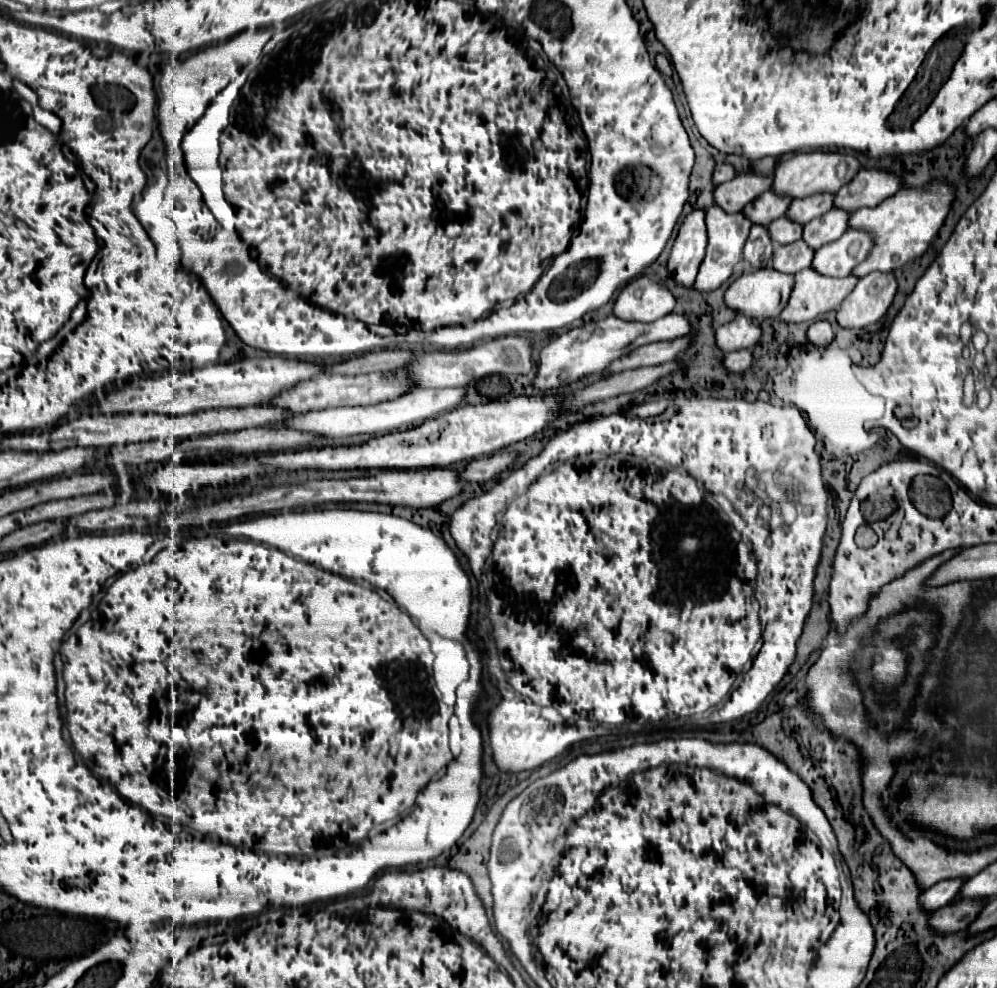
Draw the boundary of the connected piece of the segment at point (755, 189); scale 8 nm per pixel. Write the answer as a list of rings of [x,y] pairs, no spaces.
[[[739,174],[715,188],[715,204],[725,212],[741,212],[745,204],[753,202],[761,192],[771,188],[771,178],[759,174]]]

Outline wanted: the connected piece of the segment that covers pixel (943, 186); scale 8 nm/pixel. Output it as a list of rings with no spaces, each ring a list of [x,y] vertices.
[[[933,180],[927,188],[901,188],[895,196],[889,196],[883,200],[877,208],[861,208],[851,214],[849,228],[865,230],[869,236],[873,236],[873,246],[859,266],[853,268],[853,276],[863,278],[873,270],[879,272],[893,272],[895,268],[901,268],[909,260],[919,258],[931,244],[931,240],[937,236],[949,206],[953,200],[953,188],[947,182]]]

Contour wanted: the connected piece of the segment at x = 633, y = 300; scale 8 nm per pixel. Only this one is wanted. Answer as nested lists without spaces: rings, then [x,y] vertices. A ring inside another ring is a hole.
[[[641,276],[627,284],[615,300],[613,314],[627,322],[655,322],[675,308],[675,300],[657,280]]]

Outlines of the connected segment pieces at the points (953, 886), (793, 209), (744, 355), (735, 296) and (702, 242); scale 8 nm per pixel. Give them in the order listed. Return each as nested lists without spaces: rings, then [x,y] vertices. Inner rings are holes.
[[[945,880],[945,882],[935,884],[935,888],[929,888],[929,890],[925,890],[925,892],[919,896],[919,906],[921,906],[927,914],[931,914],[931,912],[935,912],[935,910],[951,904],[953,898],[957,896],[961,884],[963,884],[963,880],[949,880],[949,882]]]
[[[811,196],[805,200],[793,200],[785,216],[803,226],[803,224],[823,216],[831,208],[833,208],[833,196]]]
[[[739,350],[739,352],[731,352],[723,358],[723,368],[731,374],[739,374],[745,372],[749,366],[753,364],[753,356],[751,350]]]
[[[763,268],[745,272],[725,292],[725,306],[753,320],[777,318],[789,300],[793,276]]]
[[[693,210],[681,224],[679,236],[673,244],[667,270],[681,286],[693,286],[699,264],[705,258],[707,248],[707,230],[705,230],[705,212]]]

